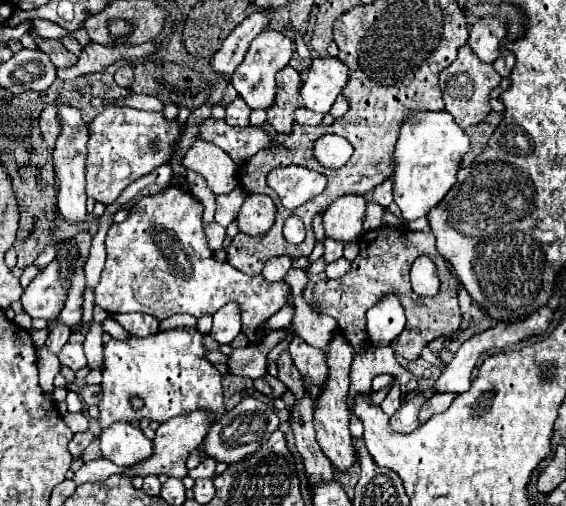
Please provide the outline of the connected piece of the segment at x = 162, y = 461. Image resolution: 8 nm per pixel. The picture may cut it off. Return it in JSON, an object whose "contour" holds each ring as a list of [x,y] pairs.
{"contour":[[[196,409],[188,415],[178,415],[166,423],[162,423],[158,429],[156,429],[156,437],[154,437],[154,449],[156,453],[148,459],[148,461],[142,461],[140,465],[134,465],[132,469],[126,471],[128,477],[134,477],[134,475],[160,475],[164,473],[166,477],[176,477],[176,479],[184,479],[188,475],[188,469],[186,469],[186,459],[188,455],[204,441],[210,425],[216,421],[216,413],[210,411],[210,409]]]}

